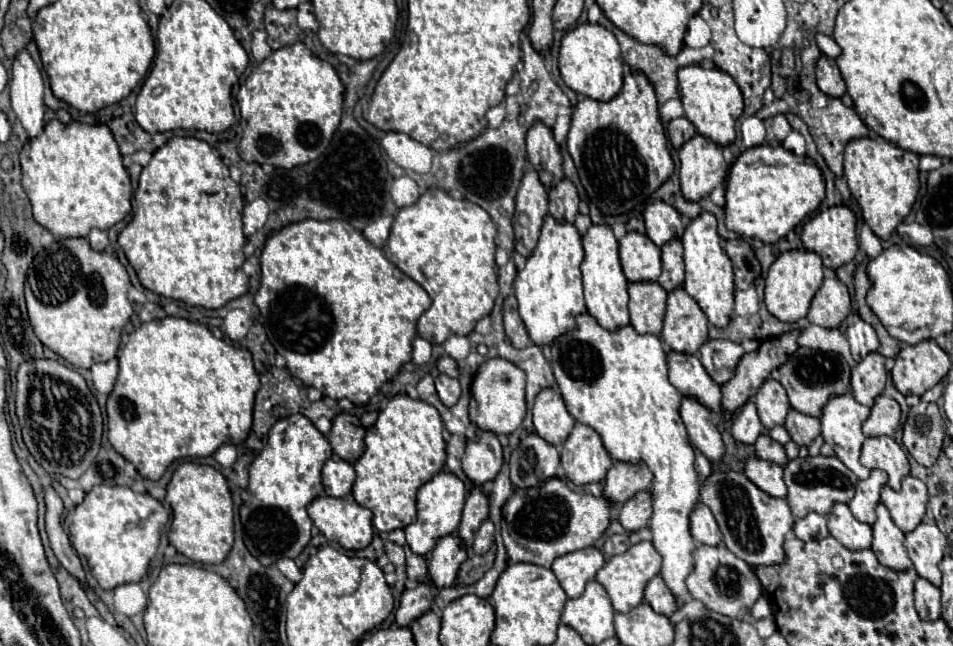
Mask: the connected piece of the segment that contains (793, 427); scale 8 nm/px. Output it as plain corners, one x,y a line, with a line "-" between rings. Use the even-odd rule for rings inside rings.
790,410
784,428
788,430
790,438
798,446
810,446
816,440
816,436
820,434
820,420
812,418
812,416
806,416
802,412

